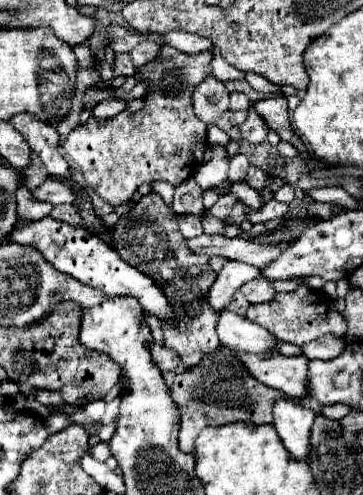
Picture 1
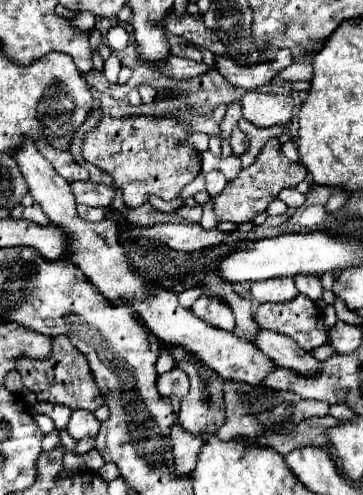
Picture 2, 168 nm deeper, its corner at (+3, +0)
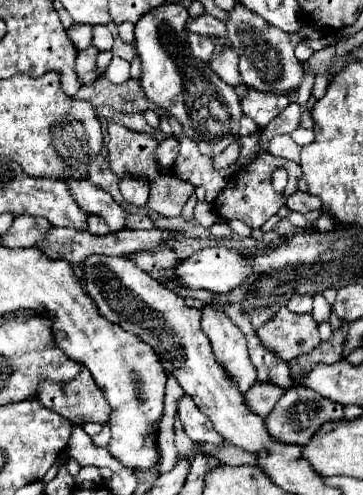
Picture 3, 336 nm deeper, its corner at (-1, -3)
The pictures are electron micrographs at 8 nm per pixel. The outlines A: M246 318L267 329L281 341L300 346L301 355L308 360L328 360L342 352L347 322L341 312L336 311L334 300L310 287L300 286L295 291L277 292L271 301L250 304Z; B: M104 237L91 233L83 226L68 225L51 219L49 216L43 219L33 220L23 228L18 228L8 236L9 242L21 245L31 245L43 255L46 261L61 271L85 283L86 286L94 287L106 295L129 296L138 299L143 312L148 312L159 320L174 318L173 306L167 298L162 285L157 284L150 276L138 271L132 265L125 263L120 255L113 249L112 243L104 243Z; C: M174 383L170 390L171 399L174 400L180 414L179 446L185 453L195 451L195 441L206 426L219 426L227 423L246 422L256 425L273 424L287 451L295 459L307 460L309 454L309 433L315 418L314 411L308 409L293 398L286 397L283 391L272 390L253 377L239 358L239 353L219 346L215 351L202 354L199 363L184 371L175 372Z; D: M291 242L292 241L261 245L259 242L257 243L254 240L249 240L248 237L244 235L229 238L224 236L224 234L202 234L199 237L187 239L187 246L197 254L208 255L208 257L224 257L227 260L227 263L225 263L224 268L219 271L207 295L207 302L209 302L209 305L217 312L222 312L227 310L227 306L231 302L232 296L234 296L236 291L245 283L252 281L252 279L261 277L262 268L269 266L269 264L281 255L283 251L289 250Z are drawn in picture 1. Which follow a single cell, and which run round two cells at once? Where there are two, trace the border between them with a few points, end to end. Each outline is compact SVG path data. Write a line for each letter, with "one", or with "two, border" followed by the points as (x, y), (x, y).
A: two, border (344, 336), (336, 337), (329, 333), (319, 338), (308, 340), (300, 346)
B: one
C: two, border (285, 397), (276, 397), (272, 401), (273, 423)
D: two, border (227, 260), (238, 260), (255, 265), (261, 269)

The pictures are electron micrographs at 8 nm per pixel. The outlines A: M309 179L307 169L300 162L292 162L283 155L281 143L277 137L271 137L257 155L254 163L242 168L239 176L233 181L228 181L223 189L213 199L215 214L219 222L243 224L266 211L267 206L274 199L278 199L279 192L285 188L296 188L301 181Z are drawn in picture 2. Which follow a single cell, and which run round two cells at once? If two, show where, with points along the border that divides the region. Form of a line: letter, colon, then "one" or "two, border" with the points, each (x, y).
A: one

